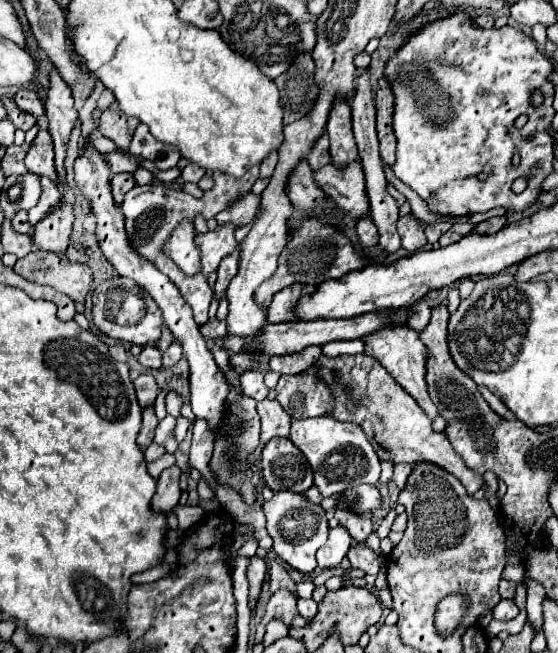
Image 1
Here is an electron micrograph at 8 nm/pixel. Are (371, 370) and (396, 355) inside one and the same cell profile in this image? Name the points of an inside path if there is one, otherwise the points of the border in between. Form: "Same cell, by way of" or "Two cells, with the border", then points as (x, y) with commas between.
Two cells, with the border (364, 353), (381, 362), (387, 369), (387, 372), (397, 380), (398, 385), (401, 385), (402, 389), (406, 390), (406, 393), (409, 393), (419, 406)

